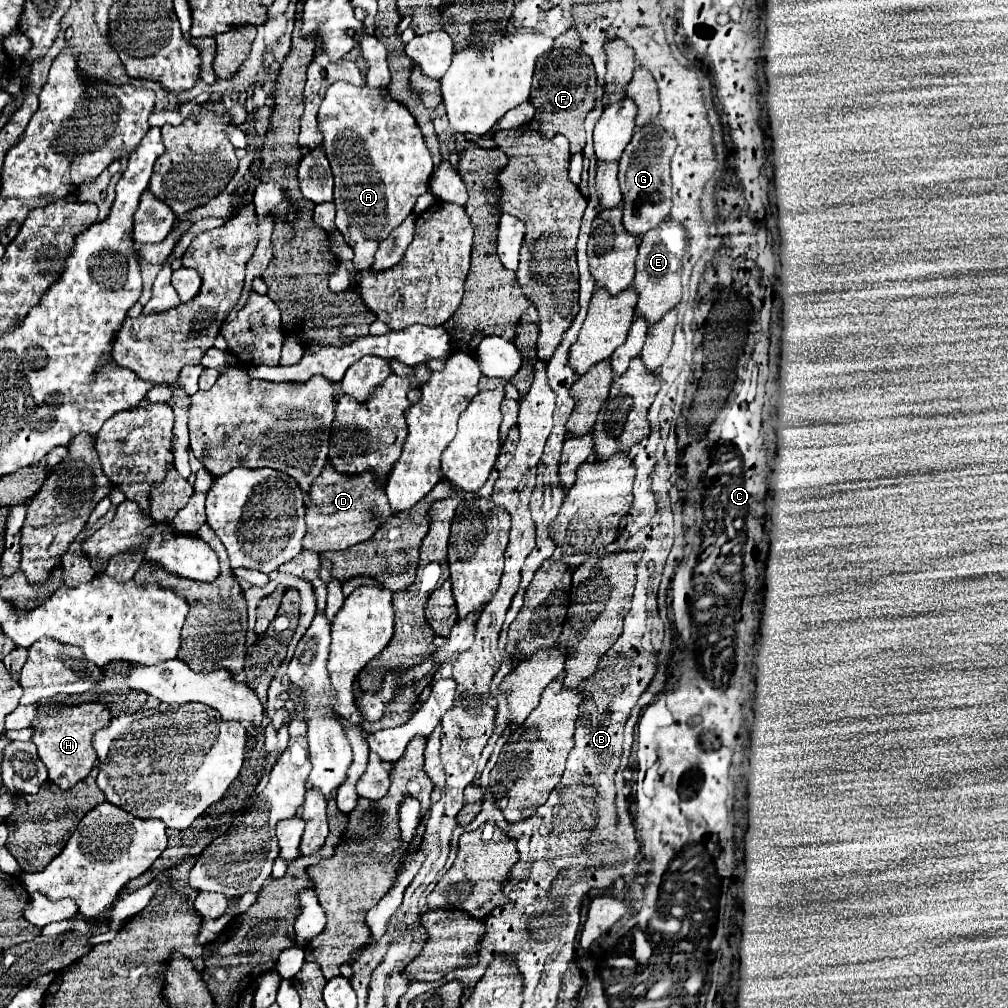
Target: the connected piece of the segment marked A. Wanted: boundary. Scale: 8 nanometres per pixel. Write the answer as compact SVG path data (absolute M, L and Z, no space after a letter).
M336 81L328 87L320 113L318 127L324 135L324 151L328 155L334 173L334 205L336 205L336 229L354 251L356 269L368 269L374 263L378 245L396 229L414 209L416 199L428 191L432 173L432 155L424 143L420 127L410 111L390 97L386 89L370 89L366 85L356 87L346 81Z

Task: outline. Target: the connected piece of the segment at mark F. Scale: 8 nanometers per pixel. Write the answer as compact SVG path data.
M570 29L556 39L556 49L548 51L536 67L530 95L530 103L536 109L530 127L548 139L554 135L564 135L570 141L570 153L580 153L584 149L584 119L596 103L596 71L592 59L582 53L582 47L576 47L576 43L582 43L576 29Z

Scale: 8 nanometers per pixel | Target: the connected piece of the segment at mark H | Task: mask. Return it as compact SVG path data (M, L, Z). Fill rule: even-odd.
M82 703L82 705L36 705L36 715L30 723L34 735L32 741L38 747L42 763L48 767L50 781L62 791L72 789L78 781L86 779L96 763L96 751L92 747L94 733L108 727L112 721L110 709L104 703Z

